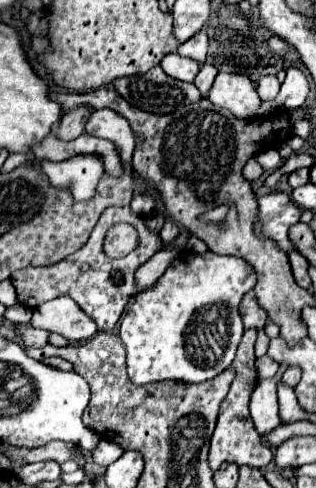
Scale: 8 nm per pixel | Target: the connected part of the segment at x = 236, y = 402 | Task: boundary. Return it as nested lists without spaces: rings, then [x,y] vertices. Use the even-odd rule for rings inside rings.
[[[245,330],[241,338],[241,346],[237,348],[237,356],[233,360],[233,370],[235,370],[235,380],[231,384],[231,390],[227,398],[221,402],[219,416],[217,416],[217,426],[211,438],[211,450],[209,450],[209,466],[211,470],[217,470],[223,462],[237,464],[237,466],[253,466],[253,468],[263,468],[271,462],[273,452],[269,446],[265,446],[253,426],[253,420],[249,416],[249,398],[251,392],[257,384],[257,370],[255,370],[255,354],[253,346],[257,340],[255,330]]]

